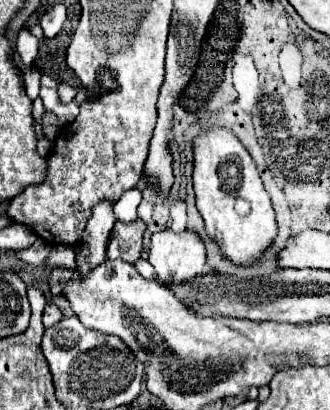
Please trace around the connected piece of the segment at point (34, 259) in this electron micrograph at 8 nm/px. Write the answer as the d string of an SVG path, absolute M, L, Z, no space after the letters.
M38 238L30 248L16 251L16 255L24 262L34 266L43 265L49 257L52 247L44 239Z

